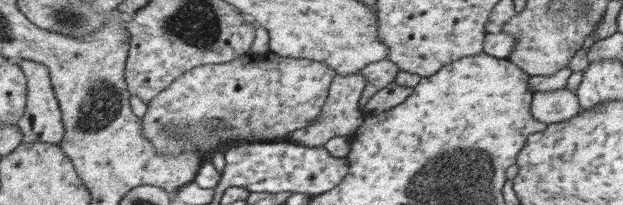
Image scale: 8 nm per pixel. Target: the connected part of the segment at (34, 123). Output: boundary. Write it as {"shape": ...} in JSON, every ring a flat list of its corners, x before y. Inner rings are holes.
{"shape":[[16,60,18,67,22,70,27,82,27,99,25,99,25,109,21,117,17,120,17,126,21,129,21,143,38,142,45,144,59,145,63,138,63,123,61,123,61,113,58,109,58,102,51,88,49,80,49,70,39,62,29,60]]}

